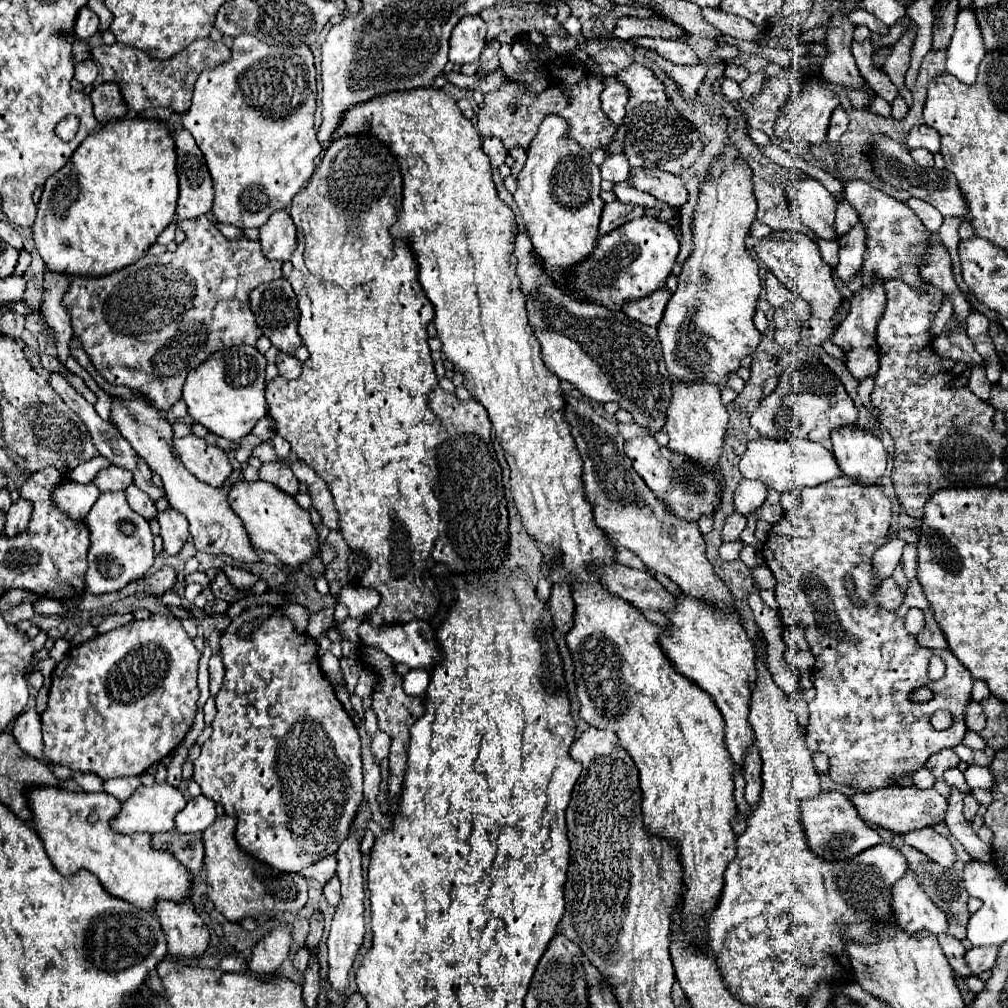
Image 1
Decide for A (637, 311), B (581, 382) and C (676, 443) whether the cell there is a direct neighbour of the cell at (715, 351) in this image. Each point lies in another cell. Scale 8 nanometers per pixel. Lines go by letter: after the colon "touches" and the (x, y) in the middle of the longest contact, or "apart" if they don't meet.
A: touches (664, 311)
B: touches (662, 355)
C: touches (698, 381)

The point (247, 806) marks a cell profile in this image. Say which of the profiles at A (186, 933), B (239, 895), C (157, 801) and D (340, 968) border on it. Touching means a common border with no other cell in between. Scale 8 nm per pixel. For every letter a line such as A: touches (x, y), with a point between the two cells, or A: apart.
A: apart
B: touches (251, 854)
C: apart
D: touches (343, 840)

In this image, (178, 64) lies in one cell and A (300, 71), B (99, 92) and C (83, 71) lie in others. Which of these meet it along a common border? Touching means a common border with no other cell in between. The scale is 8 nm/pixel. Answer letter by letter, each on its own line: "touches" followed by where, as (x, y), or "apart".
A: touches (198, 76)
B: touches (121, 94)
C: touches (95, 62)

